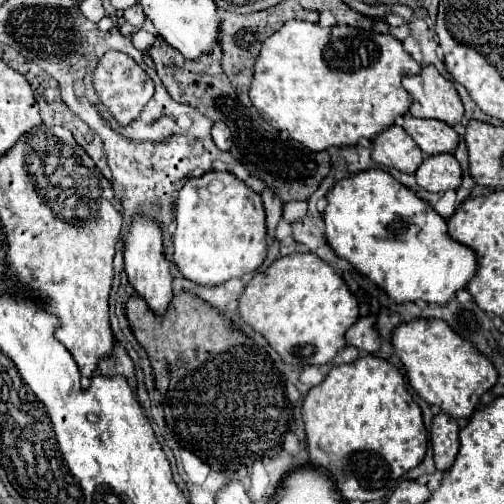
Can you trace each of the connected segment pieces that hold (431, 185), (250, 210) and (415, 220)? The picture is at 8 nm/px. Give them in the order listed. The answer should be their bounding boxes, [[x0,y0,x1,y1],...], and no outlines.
[[414,153,462,193],[172,171,268,287],[322,169,478,305]]

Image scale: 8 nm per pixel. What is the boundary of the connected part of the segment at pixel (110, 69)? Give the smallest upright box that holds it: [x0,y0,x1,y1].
[92,51,154,125]

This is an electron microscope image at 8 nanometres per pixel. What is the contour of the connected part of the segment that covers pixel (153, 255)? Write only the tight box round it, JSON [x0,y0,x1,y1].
[124,219,174,317]

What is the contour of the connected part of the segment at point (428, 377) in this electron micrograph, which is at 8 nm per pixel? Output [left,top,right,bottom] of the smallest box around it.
[390,319,498,417]

